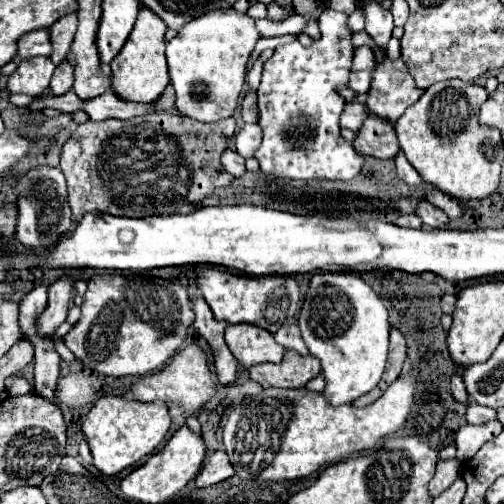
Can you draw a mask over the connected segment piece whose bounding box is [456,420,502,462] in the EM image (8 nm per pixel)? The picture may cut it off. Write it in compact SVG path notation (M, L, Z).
M498 420L480 426L472 426L472 424L462 426L456 436L456 450L458 450L456 458L460 458L460 462L468 462L482 448L482 444L494 440L500 432L502 432L502 424Z

